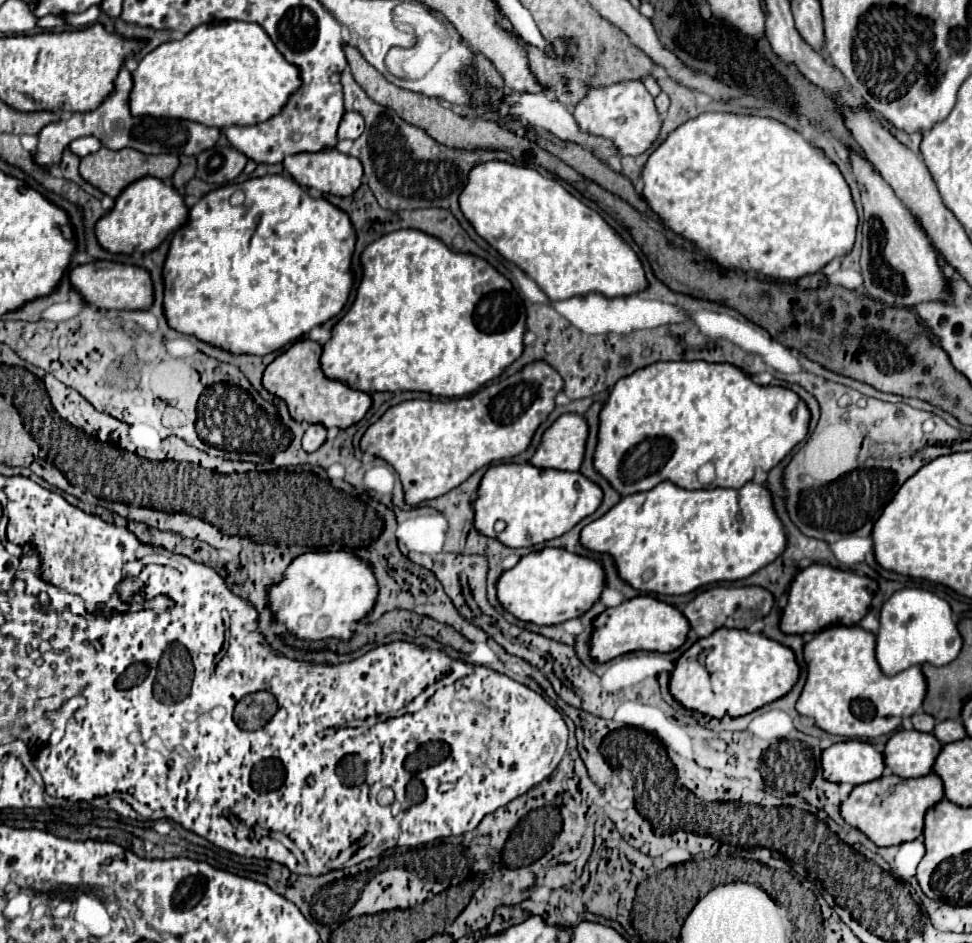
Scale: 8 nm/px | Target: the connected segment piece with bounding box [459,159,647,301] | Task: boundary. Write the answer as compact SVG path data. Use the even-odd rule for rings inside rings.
M507 161L477 163L469 171L469 179L459 195L459 207L473 229L509 263L525 271L551 301L569 299L573 295L603 293L607 297L621 297L643 291L647 287L645 273L635 251L605 223L605 219L573 197L559 181L543 177L539 171L513 165Z

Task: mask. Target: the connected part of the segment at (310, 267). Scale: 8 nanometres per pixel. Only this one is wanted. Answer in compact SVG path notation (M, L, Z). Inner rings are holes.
M265 175L265 177L257 177L257 179L247 179L241 189L245 193L245 201L239 207L233 207L229 203L229 197L235 191L235 187L227 185L227 187L219 187L219 189L209 191L197 205L193 205L189 209L187 223L181 225L173 233L169 253L167 253L167 259L165 259L165 265L163 265L163 283L165 283L163 307L165 307L165 317L167 317L169 327L173 327L179 333L193 335L199 341L205 341L213 347L219 347L219 349L235 353L235 355L241 355L241 353L267 355L267 353L277 351L279 347L283 347L287 343L297 341L299 337L309 333L313 327L335 317L345 307L349 291L353 287L353 277L351 277L349 265L351 265L351 255L353 255L353 249L355 249L355 231L353 231L349 217L341 209L333 207L323 197L309 197L291 177Z

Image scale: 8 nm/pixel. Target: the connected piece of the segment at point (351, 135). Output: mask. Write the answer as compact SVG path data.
M351 111L351 113L343 115L337 137L339 139L357 139L363 133L363 129L365 129L365 123L363 123L361 115L357 115L355 111Z

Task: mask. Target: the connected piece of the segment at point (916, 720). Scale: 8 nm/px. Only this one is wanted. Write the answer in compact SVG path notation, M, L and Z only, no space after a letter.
M917 711L917 713L913 713L913 715L909 717L909 721L911 721L913 729L917 729L917 731L923 731L923 733L929 733L929 731L933 729L933 725L935 725L935 719L933 719L931 715L923 713L923 711Z

